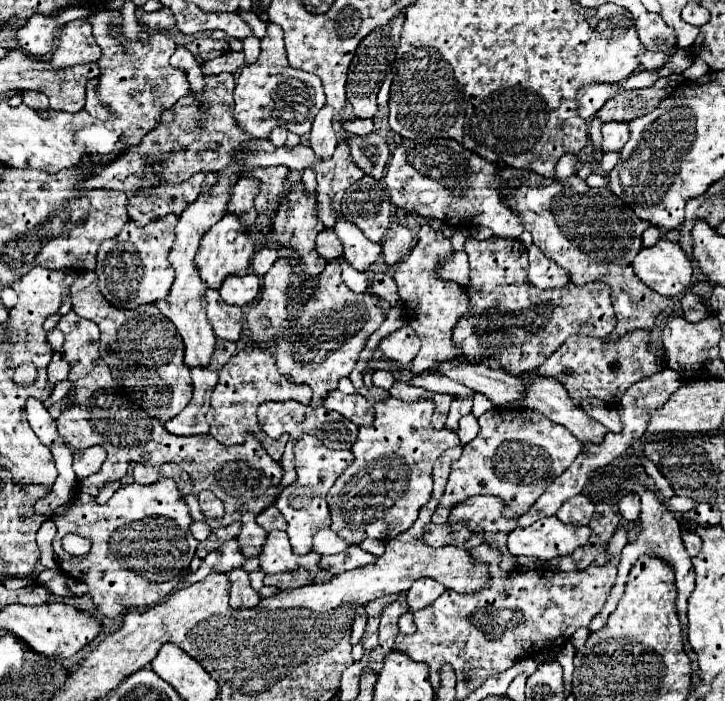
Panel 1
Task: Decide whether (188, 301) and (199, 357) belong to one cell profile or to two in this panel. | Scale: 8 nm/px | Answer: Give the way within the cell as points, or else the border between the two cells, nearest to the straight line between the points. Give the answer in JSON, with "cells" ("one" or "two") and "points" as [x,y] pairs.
{"cells":"one","points":[[202,329]]}

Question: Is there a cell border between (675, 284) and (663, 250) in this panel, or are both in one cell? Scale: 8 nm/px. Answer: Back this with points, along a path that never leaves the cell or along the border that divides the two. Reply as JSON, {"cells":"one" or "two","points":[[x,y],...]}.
{"cells":"one","points":[[677,263]]}

